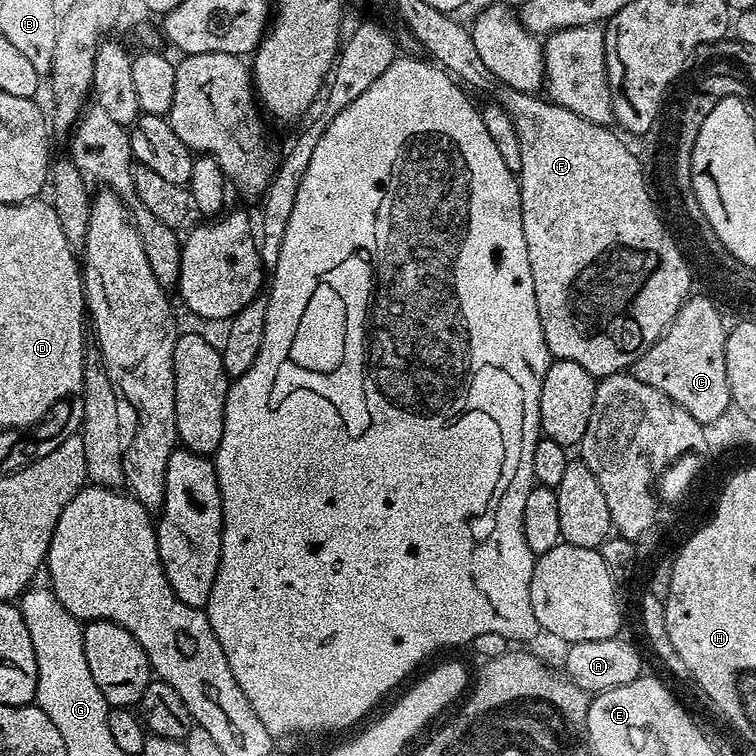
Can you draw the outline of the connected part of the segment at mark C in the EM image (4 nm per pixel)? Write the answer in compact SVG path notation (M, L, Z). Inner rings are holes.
M693 294L678 310L675 320L667 332L642 354L632 365L630 372L638 378L638 382L646 382L646 386L654 386L654 390L662 390L675 404L680 404L699 424L708 424L726 414L732 404L730 382L726 378L726 338L729 329L724 328L724 320L720 317L721 309L711 295Z

